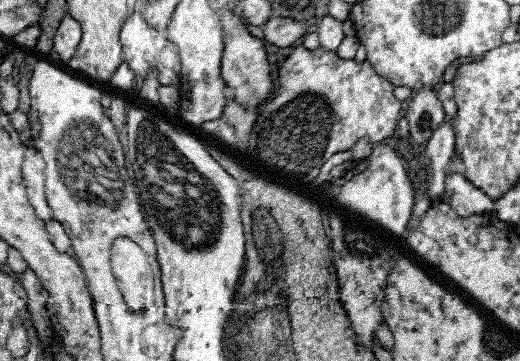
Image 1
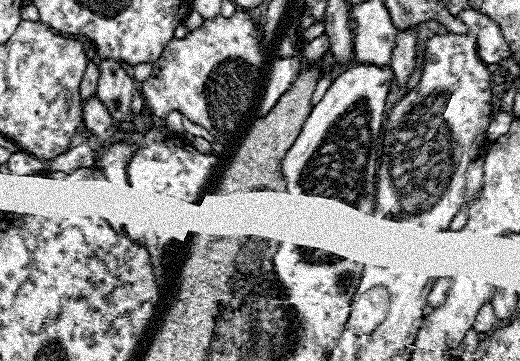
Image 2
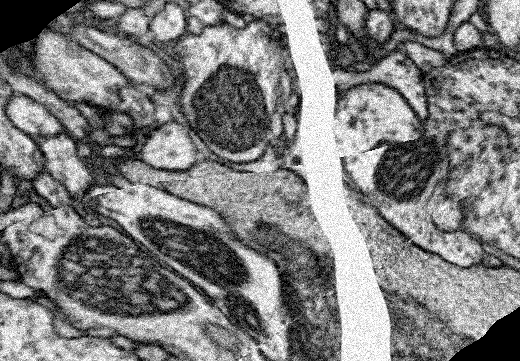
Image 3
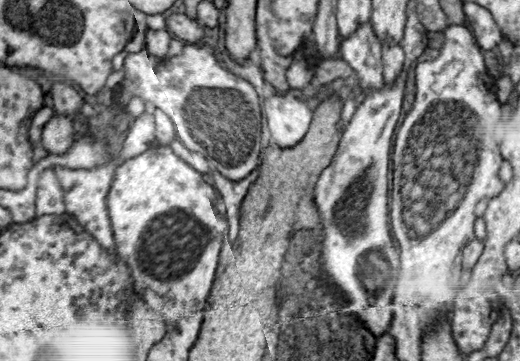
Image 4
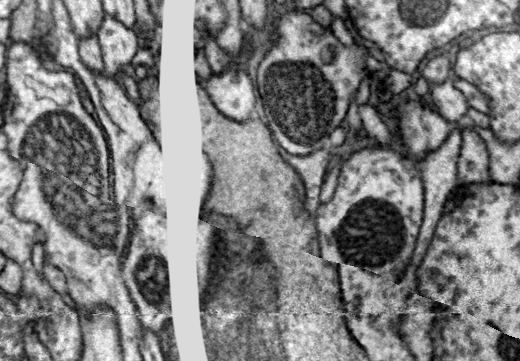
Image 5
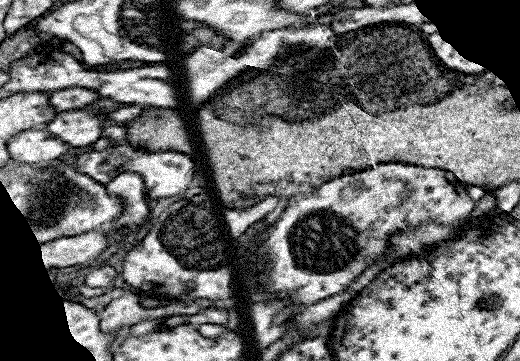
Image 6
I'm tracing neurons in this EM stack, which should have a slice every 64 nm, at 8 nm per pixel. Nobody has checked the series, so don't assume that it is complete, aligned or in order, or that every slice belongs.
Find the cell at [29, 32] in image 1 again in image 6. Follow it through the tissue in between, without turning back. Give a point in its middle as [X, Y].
[30, 5]

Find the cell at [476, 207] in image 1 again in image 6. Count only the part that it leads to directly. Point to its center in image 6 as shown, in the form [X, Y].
[304, 360]

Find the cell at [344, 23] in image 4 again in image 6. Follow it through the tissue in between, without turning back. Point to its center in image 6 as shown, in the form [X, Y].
[33, 147]

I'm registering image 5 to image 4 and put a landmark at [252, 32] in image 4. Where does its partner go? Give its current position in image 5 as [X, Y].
[244, 12]

